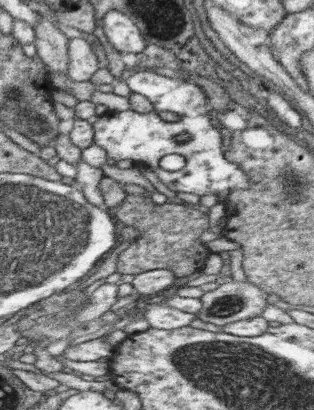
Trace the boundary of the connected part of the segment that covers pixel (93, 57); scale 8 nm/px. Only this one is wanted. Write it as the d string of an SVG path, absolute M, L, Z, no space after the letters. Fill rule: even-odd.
M82 38L68 41L68 73L70 78L76 80L89 80L98 71L98 56L90 43Z

